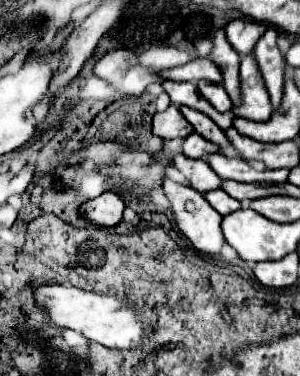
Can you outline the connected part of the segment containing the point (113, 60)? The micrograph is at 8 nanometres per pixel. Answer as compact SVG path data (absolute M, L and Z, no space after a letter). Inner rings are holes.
M129 50L107 52L95 62L93 74L113 86L115 92L125 96L141 96L151 82L161 80L155 70L139 66L135 54Z

